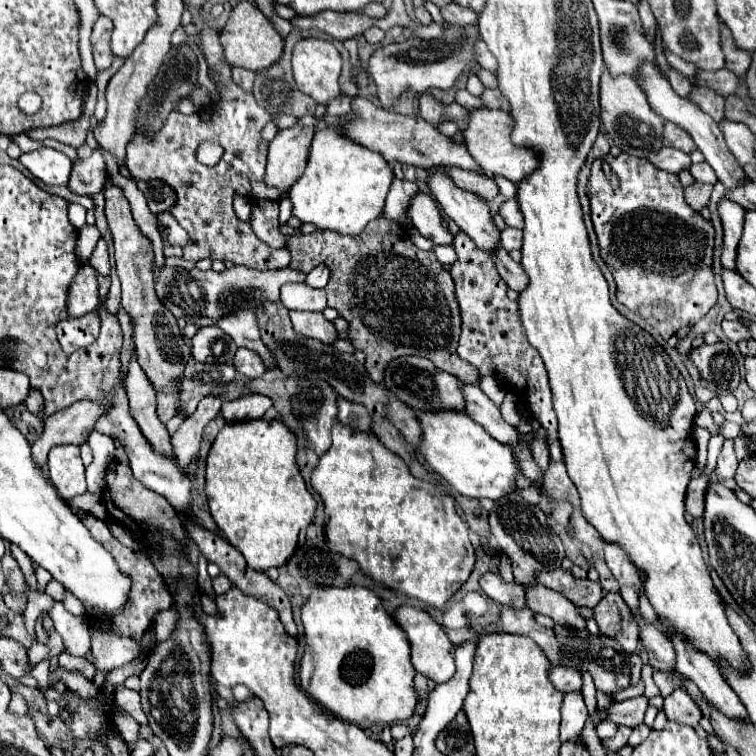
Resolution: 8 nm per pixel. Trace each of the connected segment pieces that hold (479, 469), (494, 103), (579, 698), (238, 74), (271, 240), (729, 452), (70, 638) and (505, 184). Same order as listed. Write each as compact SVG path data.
M441 411L441 413L419 413L423 427L421 455L425 461L461 495L475 499L501 499L517 489L515 477L519 473L517 461L511 449L499 445L479 423L469 419L465 413Z
M485 89L485 93L481 95L483 103L487 109L503 109L509 111L509 103L505 101L505 97L501 97L501 93L497 89Z
M565 693L563 705L561 705L561 739L573 739L583 731L583 725L589 717L589 711L583 703L583 695L577 693Z
M233 67L233 81L237 85L241 85L249 93L253 89L253 77L255 77L253 71L247 71L247 69L241 69L241 67Z
M253 201L253 231L271 247L285 247L287 235L279 231L279 203Z
M727 439L725 445L723 445L723 451L721 451L719 459L717 459L717 473L719 473L721 477L731 479L731 477L735 475L735 471L737 471L737 465L739 465L739 459L737 459L737 455L735 455L733 441Z
M55 603L55 605L47 611L47 615L51 617L57 633L65 639L67 653L85 657L87 651L91 649L91 637L89 637L87 619L81 619L81 617L71 615L71 613L63 607L63 603Z
M493 176L492 178L496 181L499 187L500 194L502 194L506 200L509 200L516 196L517 192L516 184L509 181L503 176Z

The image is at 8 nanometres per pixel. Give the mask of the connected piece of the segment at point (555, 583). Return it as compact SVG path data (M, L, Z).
M555 569L555 571L541 571L537 573L537 581L567 599L571 599L579 607L589 607L593 609L603 595L601 583L599 581L589 581L589 579L577 579L569 571Z

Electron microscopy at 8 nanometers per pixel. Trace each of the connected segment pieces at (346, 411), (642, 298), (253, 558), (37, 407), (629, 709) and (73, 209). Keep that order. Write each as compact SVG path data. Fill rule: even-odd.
M339 397L337 405L339 405L337 419L343 425L349 425L359 431L371 431L371 415L367 413L367 409L363 409L363 405L353 405L353 403L345 401L343 397Z
M619 153L617 157L605 155L593 161L587 183L587 195L591 205L593 229L597 233L601 259L617 281L617 301L633 313L641 315L651 327L655 327L663 339L675 335L687 323L697 323L717 303L717 287L713 279L713 247L715 229L711 221L695 213L683 199L683 185L675 173L657 169L649 159ZM607 161L619 177L619 189L611 189L609 179L603 173L601 163Z
M259 393L223 403L221 415L229 423L209 451L205 483L211 515L221 533L243 553L247 565L259 571L285 565L297 547L299 531L313 521L317 509L295 461L297 437L281 419L259 419L271 405L271 399Z
M31 387L31 391L29 391L31 395L25 399L25 405L27 405L27 409L31 411L31 413L35 413L35 415L39 415L39 417L43 417L43 397Z
M633 697L633 699L619 701L619 703L615 701L605 709L605 711L609 711L609 717L605 717L605 719L611 719L611 721L615 721L619 725L635 727L635 725L643 723L647 703L649 703L647 697Z
M77 203L69 205L69 221L71 221L77 229L85 225L85 213L87 213L87 209L81 207L81 205L77 205Z

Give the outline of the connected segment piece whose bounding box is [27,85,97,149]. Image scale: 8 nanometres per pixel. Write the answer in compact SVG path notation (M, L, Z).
M95 85L89 87L87 91L87 99L85 99L85 107L83 107L83 113L79 119L71 121L71 123L63 123L59 127L47 127L47 129L31 129L27 133L27 137L31 139L47 139L47 137L53 137L65 145L71 145L71 147L81 147L85 143L85 137L87 137L87 129L89 129L89 117L95 109L95 103L97 103L97 89Z

